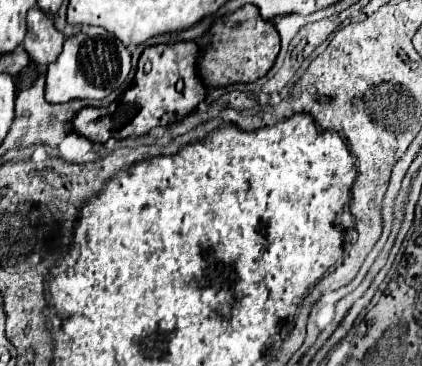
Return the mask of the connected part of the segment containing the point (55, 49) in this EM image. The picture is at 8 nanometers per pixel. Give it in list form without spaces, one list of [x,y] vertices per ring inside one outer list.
[[[39,7],[29,9],[27,13],[27,35],[23,41],[25,51],[35,63],[49,65],[61,53],[65,37],[53,25],[53,19],[45,15]]]

